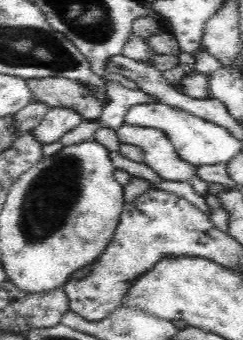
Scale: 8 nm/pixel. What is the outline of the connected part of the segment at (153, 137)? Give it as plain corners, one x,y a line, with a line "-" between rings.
124,123
121,129
115,130
118,135
120,143
127,143
130,145
137,145
143,150
143,163
161,179
168,179
169,181
189,181
193,184
195,191
201,196
209,195
209,185
205,181
201,181
194,176
195,167
189,165
181,159
173,150
171,141
166,136
166,133
159,129
149,129
144,127
133,127

